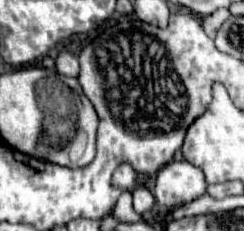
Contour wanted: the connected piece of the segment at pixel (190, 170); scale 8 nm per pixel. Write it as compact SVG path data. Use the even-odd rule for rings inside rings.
M172 160L156 172L154 196L166 210L192 202L206 192L206 180L200 168L186 160Z

